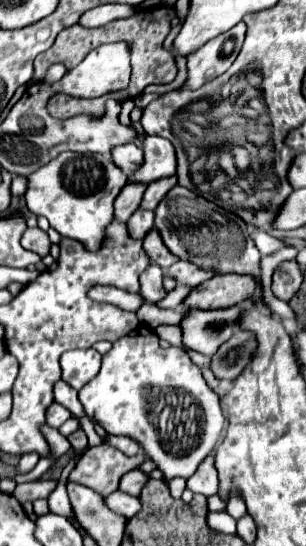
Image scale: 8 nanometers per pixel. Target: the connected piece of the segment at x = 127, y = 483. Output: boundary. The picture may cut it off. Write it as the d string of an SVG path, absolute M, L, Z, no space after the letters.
M128 471L128 475L124 475L124 479L120 479L120 491L124 491L124 493L128 493L128 495L134 495L134 497L138 497L140 495L140 489L142 489L142 485L148 481L148 477L146 477L146 473L142 473L142 471Z

